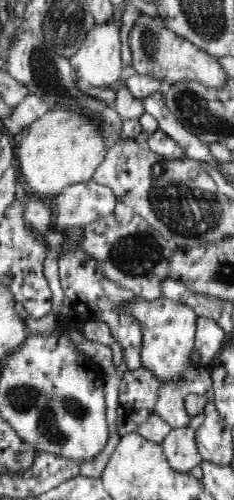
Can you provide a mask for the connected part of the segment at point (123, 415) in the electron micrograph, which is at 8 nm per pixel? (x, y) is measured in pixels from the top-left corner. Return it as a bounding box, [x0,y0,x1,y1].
[117,367,157,436]

